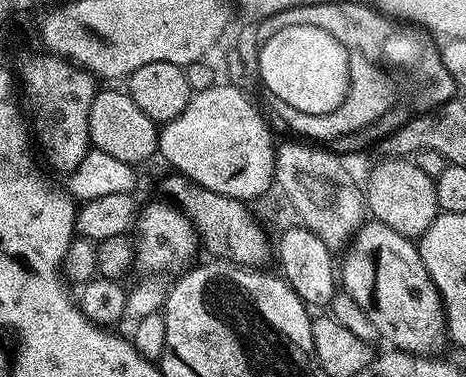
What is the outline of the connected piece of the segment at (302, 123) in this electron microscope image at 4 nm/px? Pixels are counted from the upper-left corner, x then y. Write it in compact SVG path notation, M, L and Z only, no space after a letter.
M350 53L349 88L343 102L333 111L328 111L325 114L306 114L301 110L296 110L293 106L288 106L281 99L275 98L271 98L269 104L282 122L295 132L294 135L321 144L329 144L331 140L333 142L340 141L347 134L361 132L368 128L378 118L386 114L393 103L389 76L374 64L376 64L374 61L367 61L363 55Z

